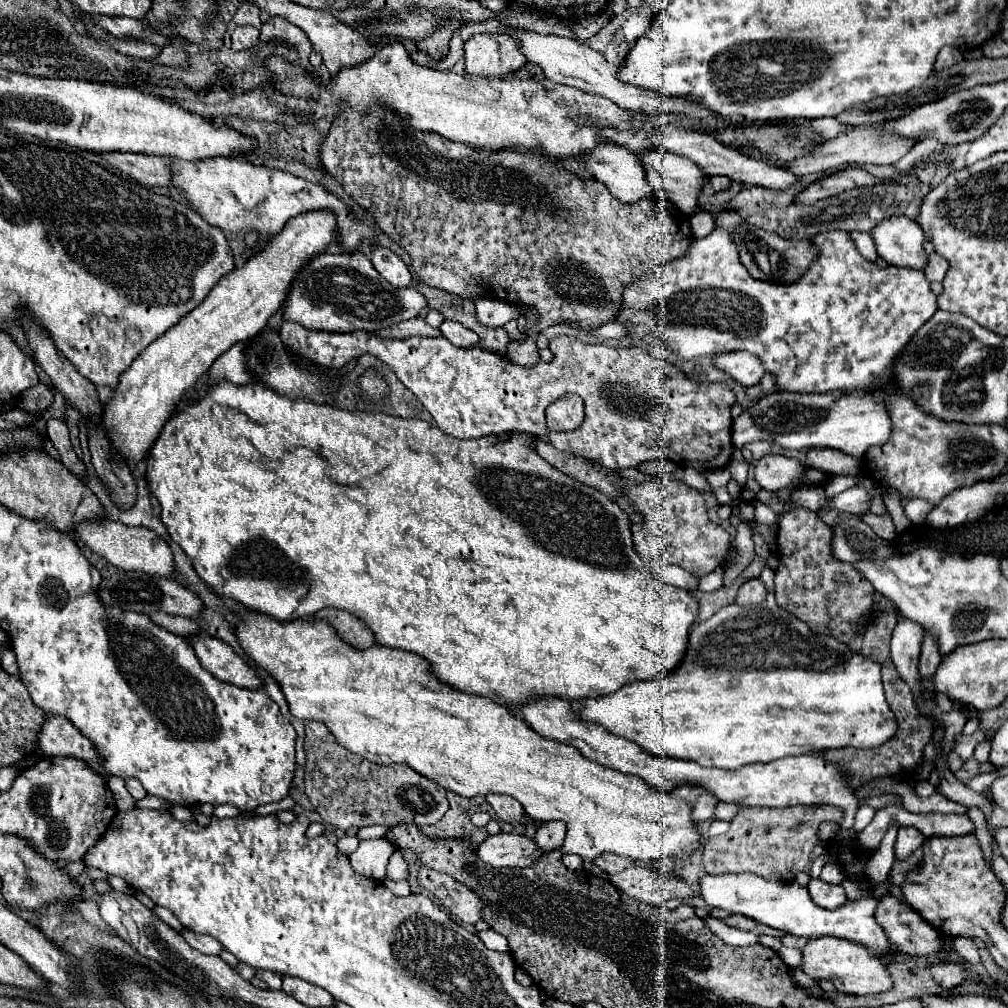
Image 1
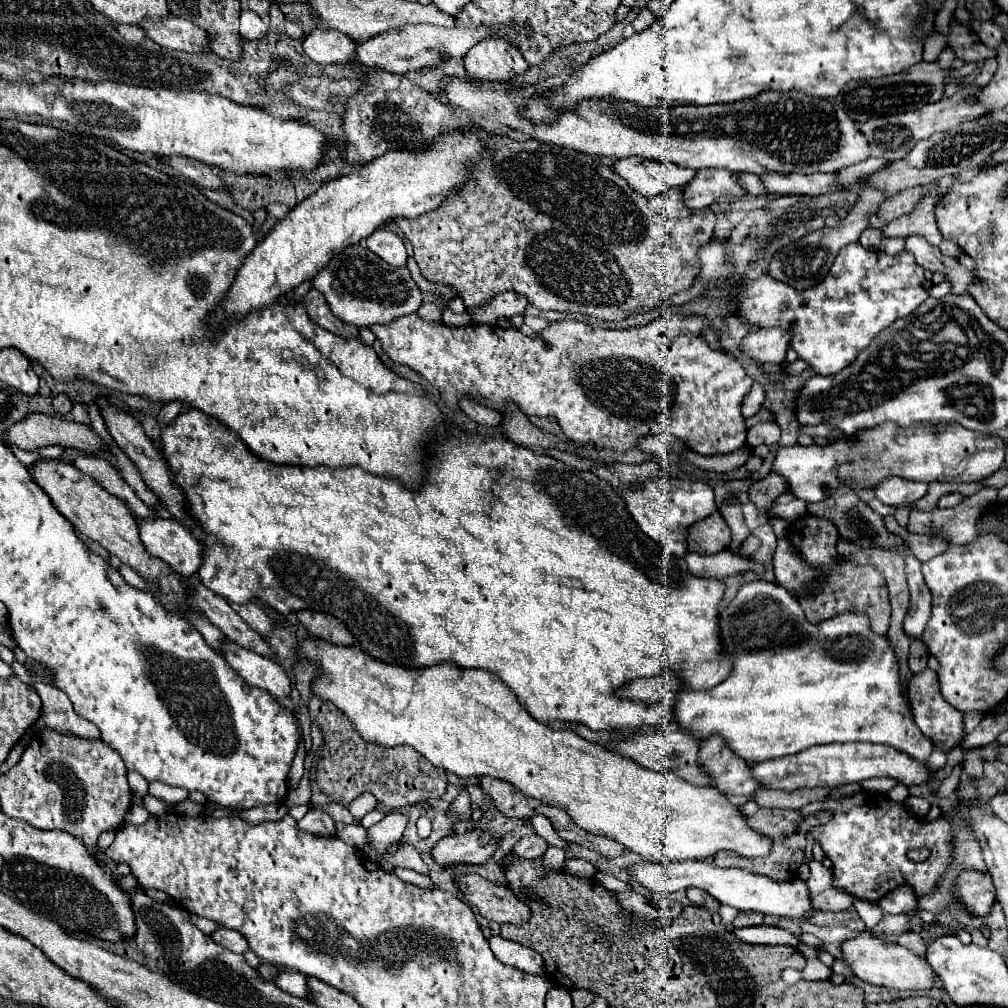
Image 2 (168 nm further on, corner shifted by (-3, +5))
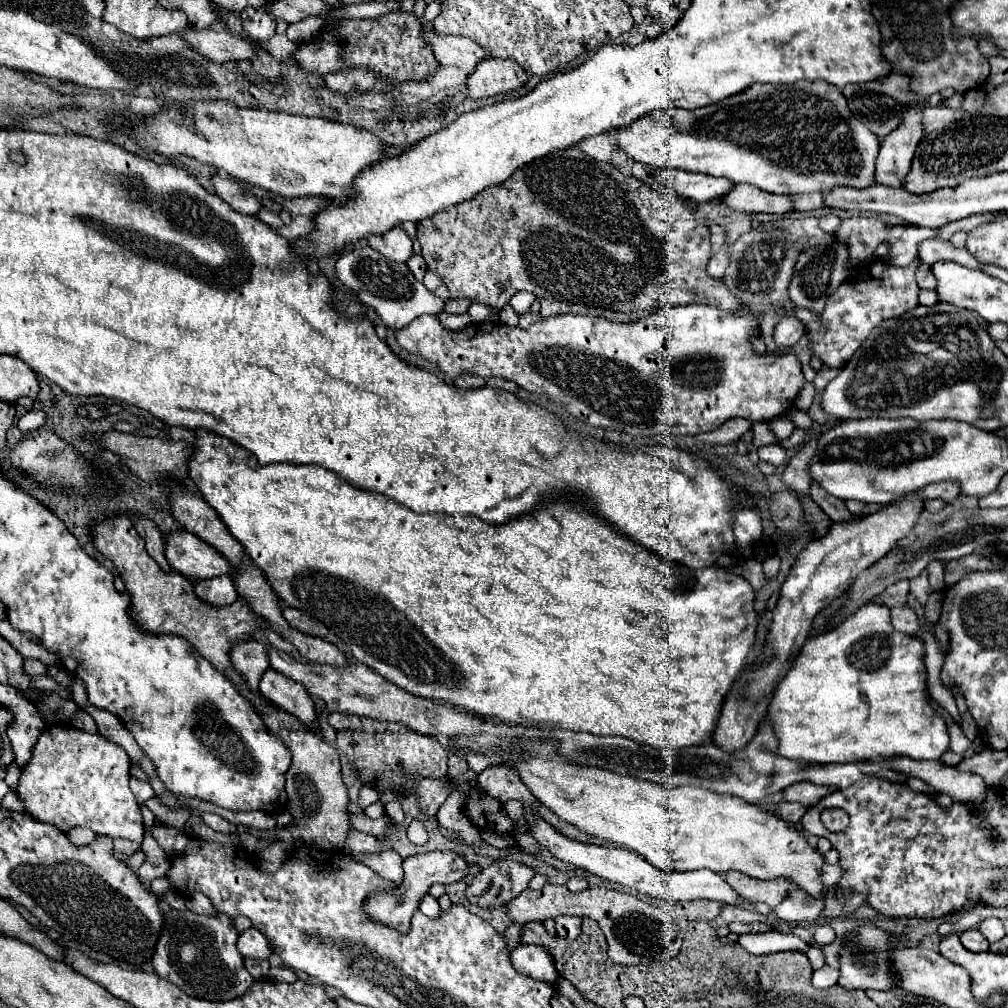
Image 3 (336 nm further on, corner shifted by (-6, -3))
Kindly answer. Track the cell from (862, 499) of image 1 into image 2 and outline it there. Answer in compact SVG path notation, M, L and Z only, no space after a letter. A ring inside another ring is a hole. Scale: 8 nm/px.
M889 476L881 484L873 486L873 492L875 492L875 498L879 502L883 502L883 504L907 506L907 504L919 500L921 496L925 496L927 484L923 484L923 482L909 482L909 480L897 478L897 476Z

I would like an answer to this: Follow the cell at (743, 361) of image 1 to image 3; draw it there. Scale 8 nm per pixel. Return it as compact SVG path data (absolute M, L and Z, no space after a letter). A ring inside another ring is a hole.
M794 316L782 318L780 324L776 326L776 332L774 332L774 340L778 344L778 350L784 352L790 346L794 346L800 340L800 336L804 334L804 330L806 330L806 326L798 318L794 318Z

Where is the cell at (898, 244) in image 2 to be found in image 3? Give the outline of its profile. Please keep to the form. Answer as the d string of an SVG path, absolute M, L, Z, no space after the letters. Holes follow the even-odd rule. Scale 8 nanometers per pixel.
M924 240L920 244L920 258L922 262L926 264L932 264L932 262L938 262L938 260L954 260L962 266L968 266L968 268L980 268L982 270L982 262L978 262L966 248L956 248L952 246L952 242L948 240Z

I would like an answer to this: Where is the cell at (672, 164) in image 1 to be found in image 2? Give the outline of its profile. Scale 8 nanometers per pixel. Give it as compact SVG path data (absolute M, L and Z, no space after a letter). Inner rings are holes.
M697 170L691 182L681 188L683 200L691 210L701 210L713 204L717 198L725 194L743 196L745 190L739 188L737 180L729 170Z

